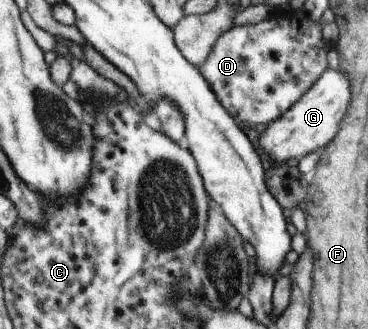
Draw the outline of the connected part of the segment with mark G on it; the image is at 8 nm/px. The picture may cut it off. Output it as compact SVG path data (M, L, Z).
M327 68L311 87L281 117L259 129L259 149L269 157L274 165L286 165L290 160L315 152L334 137L339 121L345 117L349 107L351 92L347 75L337 70Z

